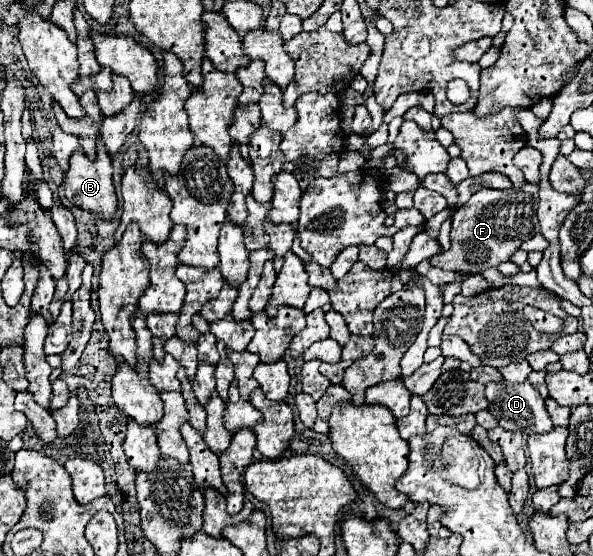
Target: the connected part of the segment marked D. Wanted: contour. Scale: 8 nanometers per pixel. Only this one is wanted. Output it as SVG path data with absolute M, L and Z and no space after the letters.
M526 380L522 384L508 384L508 382L500 382L500 384L486 384L486 398L490 402L490 412L492 416L498 420L498 424L504 430L510 432L522 432L522 434L544 434L550 432L554 428L544 398L534 390L534 386Z

